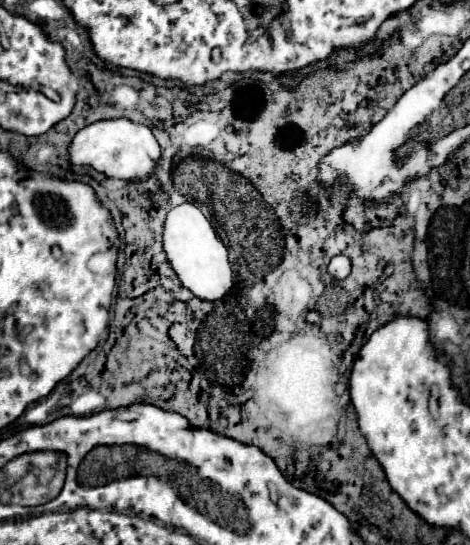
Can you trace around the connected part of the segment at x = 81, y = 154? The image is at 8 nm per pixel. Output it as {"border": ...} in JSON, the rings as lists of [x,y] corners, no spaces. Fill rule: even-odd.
{"border":[[[104,119],[80,129],[70,145],[70,161],[74,165],[90,165],[106,177],[114,179],[146,179],[160,159],[160,145],[150,127],[130,119]]]}

